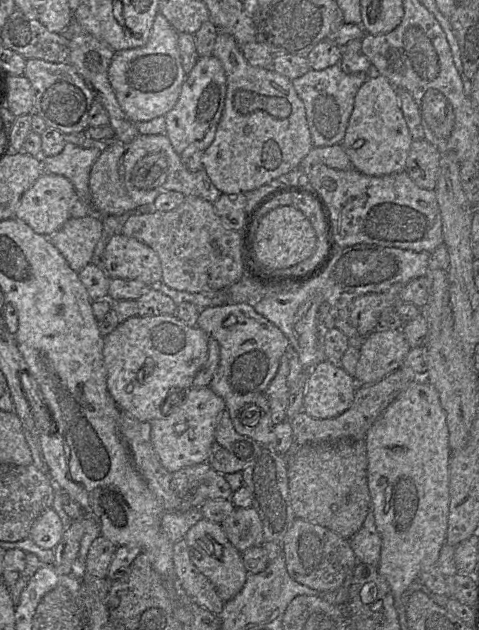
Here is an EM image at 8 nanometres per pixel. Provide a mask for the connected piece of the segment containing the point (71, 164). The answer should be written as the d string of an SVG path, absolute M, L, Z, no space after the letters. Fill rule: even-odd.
M67 142L63 150L55 156L41 156L46 172L67 178L75 187L80 200L91 204L89 177L93 164L101 151L96 148L83 148Z

